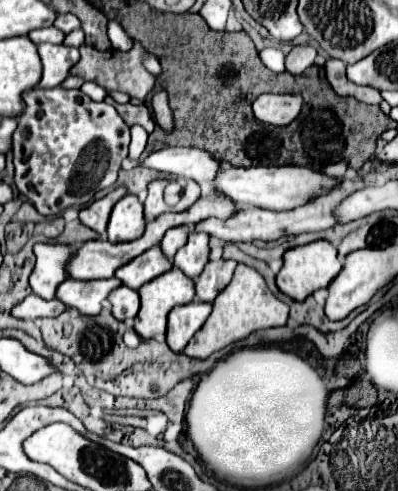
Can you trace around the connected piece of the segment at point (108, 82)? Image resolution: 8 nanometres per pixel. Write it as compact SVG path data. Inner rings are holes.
M135 43L131 51L121 53L121 55L113 55L115 49L97 51L95 47L89 47L89 45L81 45L79 51L81 51L81 59L79 59L77 65L73 65L71 75L77 75L77 77L83 77L85 81L93 81L97 85L103 85L107 91L123 91L129 97L137 97L139 101L143 101L147 97L147 93L155 85L155 75L151 75L141 65L141 59L143 59L145 49L139 43Z

